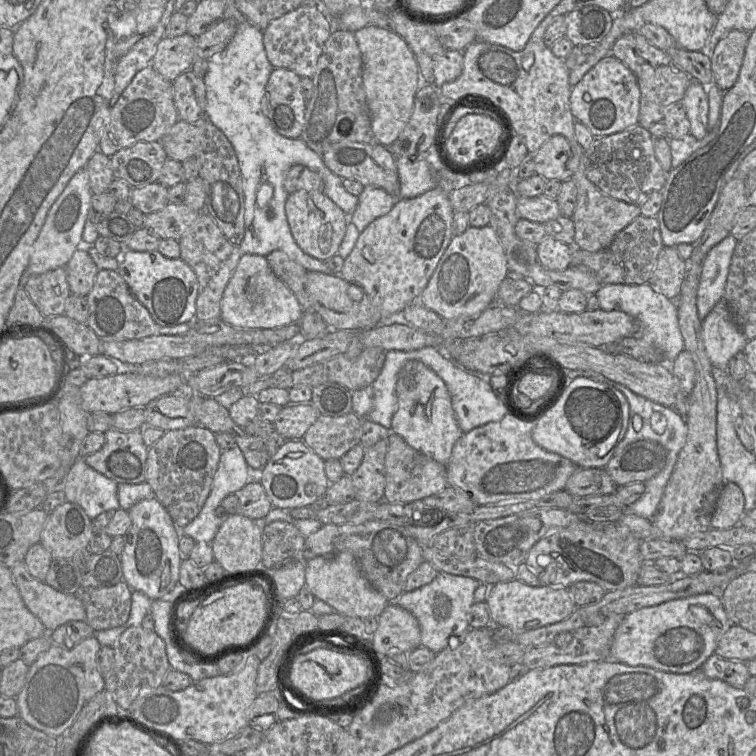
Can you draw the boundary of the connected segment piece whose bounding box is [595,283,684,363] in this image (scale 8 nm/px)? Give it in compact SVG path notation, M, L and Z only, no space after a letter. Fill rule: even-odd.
M648 283L603 285L595 295L599 301L599 309L619 310L636 319L642 327L640 334L650 339L662 351L665 363L672 363L684 349L678 324L677 302L655 292Z

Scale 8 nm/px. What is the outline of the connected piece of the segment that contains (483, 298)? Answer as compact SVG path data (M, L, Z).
M489 225L469 226L462 234L452 238L419 299L426 308L436 312L444 320L474 316L488 308L508 274L504 249L495 230Z

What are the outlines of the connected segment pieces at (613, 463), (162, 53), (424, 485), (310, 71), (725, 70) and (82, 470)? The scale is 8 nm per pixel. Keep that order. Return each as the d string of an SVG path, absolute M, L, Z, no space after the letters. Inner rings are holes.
M638 440L616 451L604 469L618 486L645 482L666 464L667 449L654 440Z
M187 33L174 38L163 37L157 45L150 65L172 82L189 70L195 62L195 44L196 37Z
M394 433L388 436L388 440L389 448L385 457L385 502L410 503L422 500L442 492L448 486L446 465L416 451Z
M303 3L298 8L296 8L290 12L287 12L286 14L284 14L283 16L281 16L275 20L270 21L269 24L267 25L267 27L262 31L263 32L263 45L264 45L264 48L266 51L268 61L275 69L276 68L285 68L285 69L288 69L288 70L295 72L300 77L312 78L312 76L314 75L315 70L316 70L318 58L322 54L323 46L324 46L326 40L329 38L329 36L331 35L331 33L334 30L340 30L340 29L333 29L331 15L329 15L329 13L325 13L323 10L323 7L321 5L316 5L315 3Z
M731 30L714 47L711 54L713 84L728 91L736 82L742 65L749 33Z
M83 457L71 466L62 490L66 501L82 507L91 519L120 508L118 483L90 467Z

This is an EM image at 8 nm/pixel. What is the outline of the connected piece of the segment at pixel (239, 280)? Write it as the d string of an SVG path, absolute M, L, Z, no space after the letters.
M242 255L221 300L223 322L236 328L271 329L298 324L303 312L293 292L272 272L266 257Z

